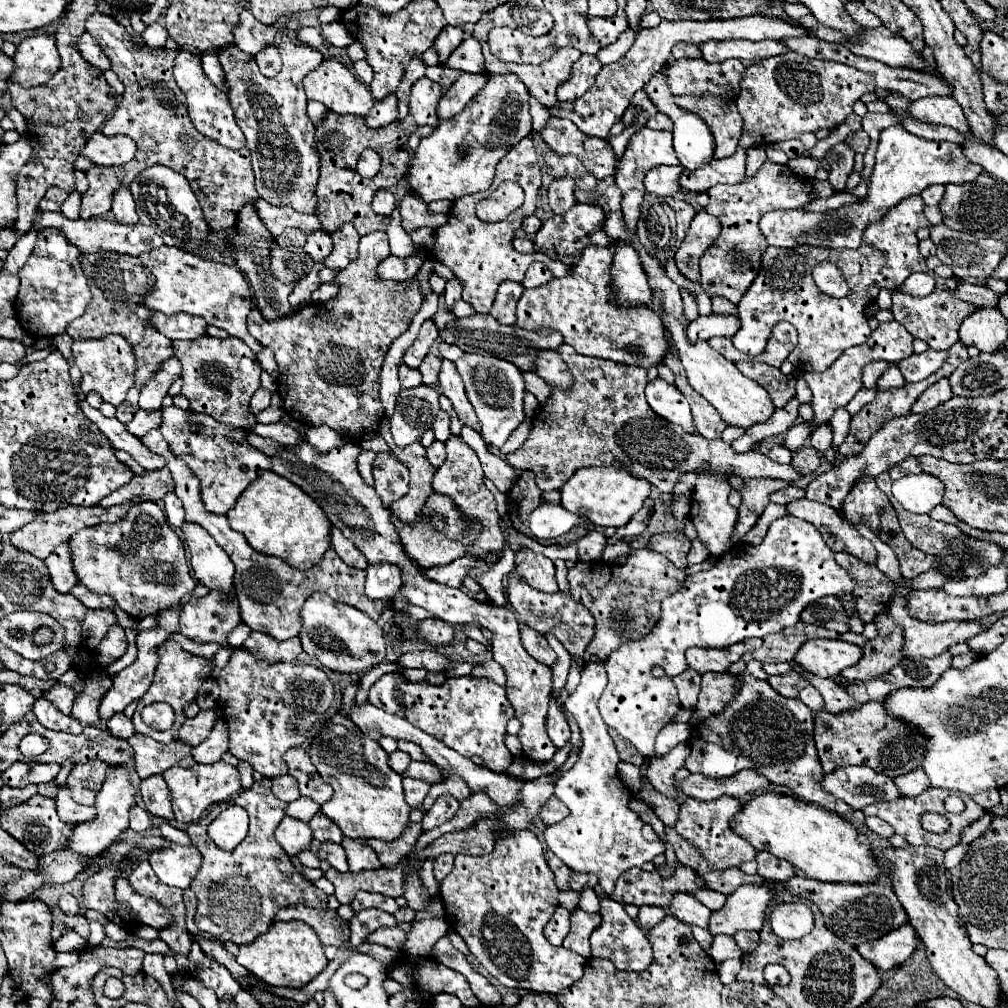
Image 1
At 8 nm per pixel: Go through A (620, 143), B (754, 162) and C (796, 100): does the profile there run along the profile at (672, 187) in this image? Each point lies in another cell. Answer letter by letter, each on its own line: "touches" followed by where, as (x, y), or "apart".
A: apart
B: apart
C: touches (678, 179)

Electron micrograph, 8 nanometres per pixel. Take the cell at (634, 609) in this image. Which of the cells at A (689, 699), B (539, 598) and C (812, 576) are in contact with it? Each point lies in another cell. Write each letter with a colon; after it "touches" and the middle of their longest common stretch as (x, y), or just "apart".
A: apart
B: touches (593, 622)
C: touches (653, 626)

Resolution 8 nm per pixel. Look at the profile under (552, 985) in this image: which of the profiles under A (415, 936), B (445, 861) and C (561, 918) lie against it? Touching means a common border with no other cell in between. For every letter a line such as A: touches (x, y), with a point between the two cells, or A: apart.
A: touches (448, 922)
B: touches (450, 871)
C: touches (544, 933)

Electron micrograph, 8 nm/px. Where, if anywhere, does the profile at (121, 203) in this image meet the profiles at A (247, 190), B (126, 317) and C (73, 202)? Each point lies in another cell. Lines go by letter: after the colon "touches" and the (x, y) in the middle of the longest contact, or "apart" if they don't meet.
A: touches (115, 190)
B: apart
C: apart

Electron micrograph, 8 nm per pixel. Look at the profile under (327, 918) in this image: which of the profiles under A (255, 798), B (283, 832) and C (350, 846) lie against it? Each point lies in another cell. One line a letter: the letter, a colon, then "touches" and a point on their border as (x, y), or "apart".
A: touches (295, 904)
B: apart
C: apart

